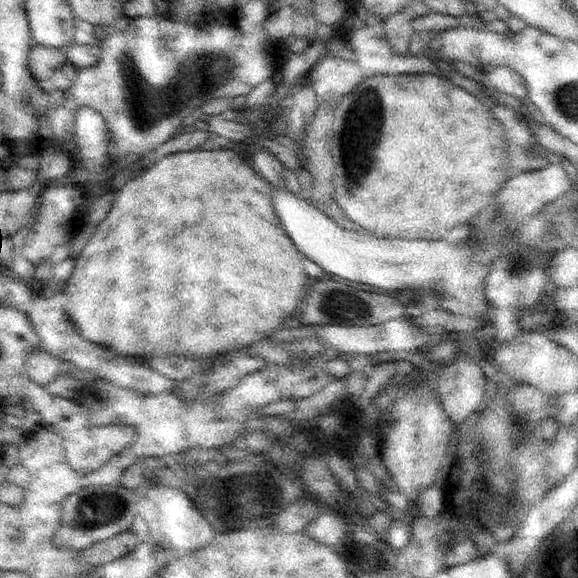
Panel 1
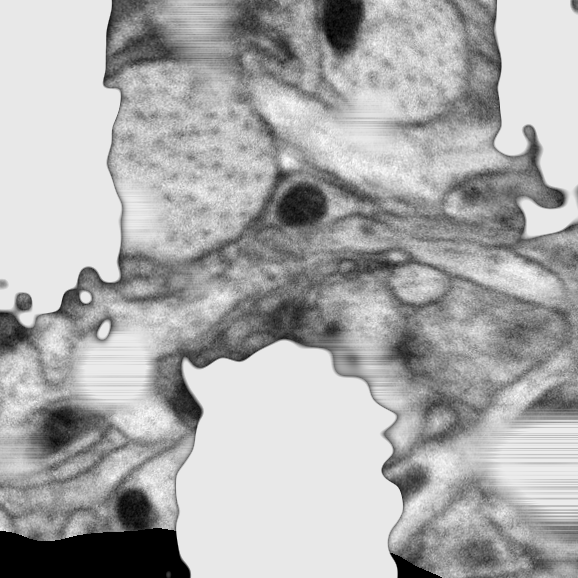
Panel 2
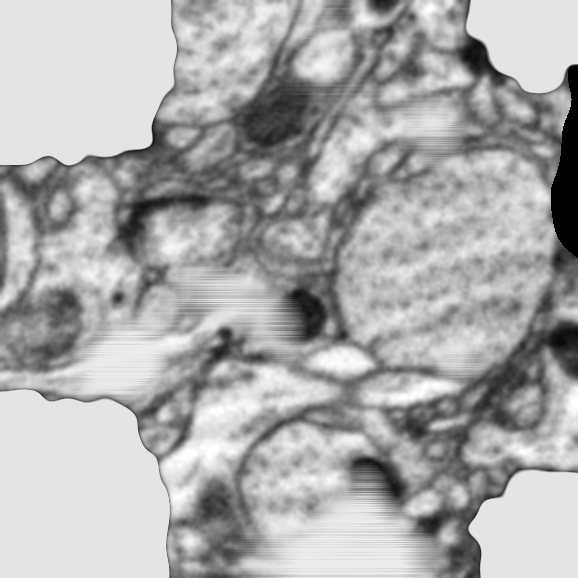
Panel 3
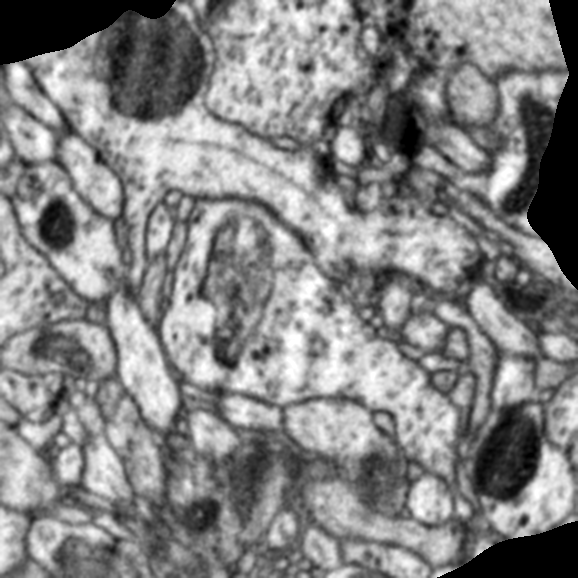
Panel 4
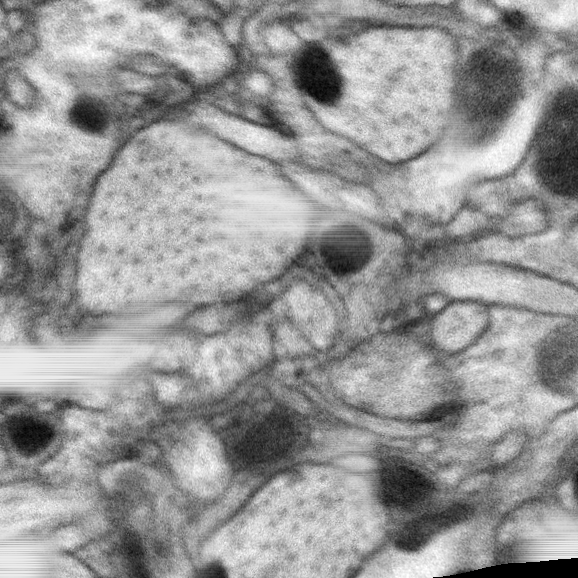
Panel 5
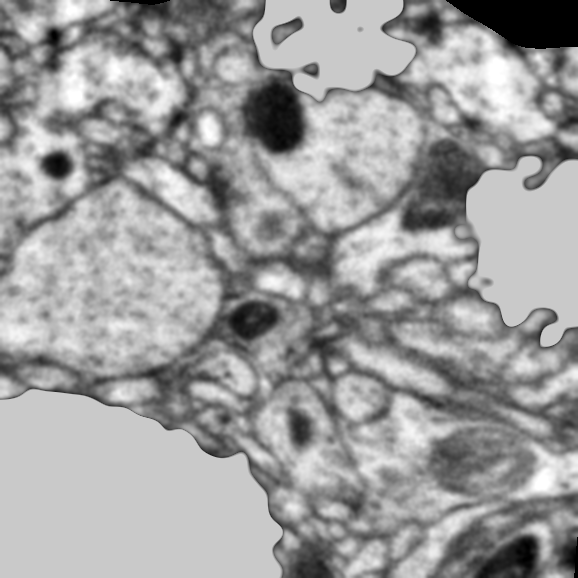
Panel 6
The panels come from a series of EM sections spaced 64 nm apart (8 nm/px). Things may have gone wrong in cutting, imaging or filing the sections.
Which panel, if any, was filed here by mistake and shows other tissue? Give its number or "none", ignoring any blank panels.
4

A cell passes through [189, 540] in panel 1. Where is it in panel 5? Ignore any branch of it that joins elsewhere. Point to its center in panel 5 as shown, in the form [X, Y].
[201, 465]

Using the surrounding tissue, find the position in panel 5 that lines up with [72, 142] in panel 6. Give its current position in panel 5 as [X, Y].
[94, 93]

